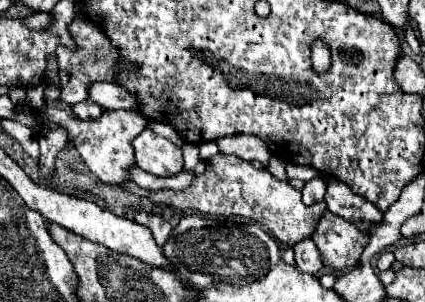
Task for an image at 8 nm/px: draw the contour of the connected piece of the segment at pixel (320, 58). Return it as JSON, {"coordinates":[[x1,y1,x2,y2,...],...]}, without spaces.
{"coordinates":[[315,39,315,43,311,45,311,65,313,65,313,71,317,75,323,75,323,73,329,71,329,67,331,67,331,51,329,51,327,41]]}

